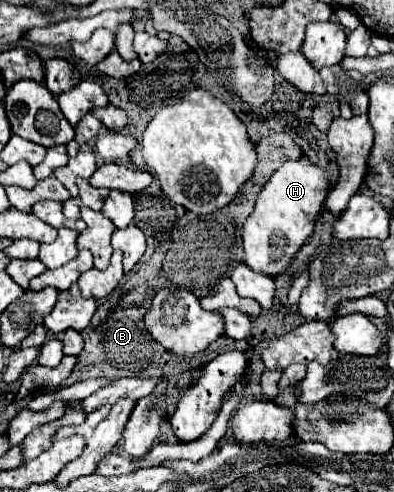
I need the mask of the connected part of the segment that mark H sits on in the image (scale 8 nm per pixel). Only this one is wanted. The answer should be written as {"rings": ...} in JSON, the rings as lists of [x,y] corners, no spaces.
{"rings":[[[286,160],[262,186],[260,194],[256,196],[254,212],[244,222],[242,228],[244,254],[246,254],[244,262],[252,270],[264,272],[272,278],[280,274],[288,266],[290,258],[312,234],[330,186],[332,186],[330,170],[316,166],[312,162]]]}

